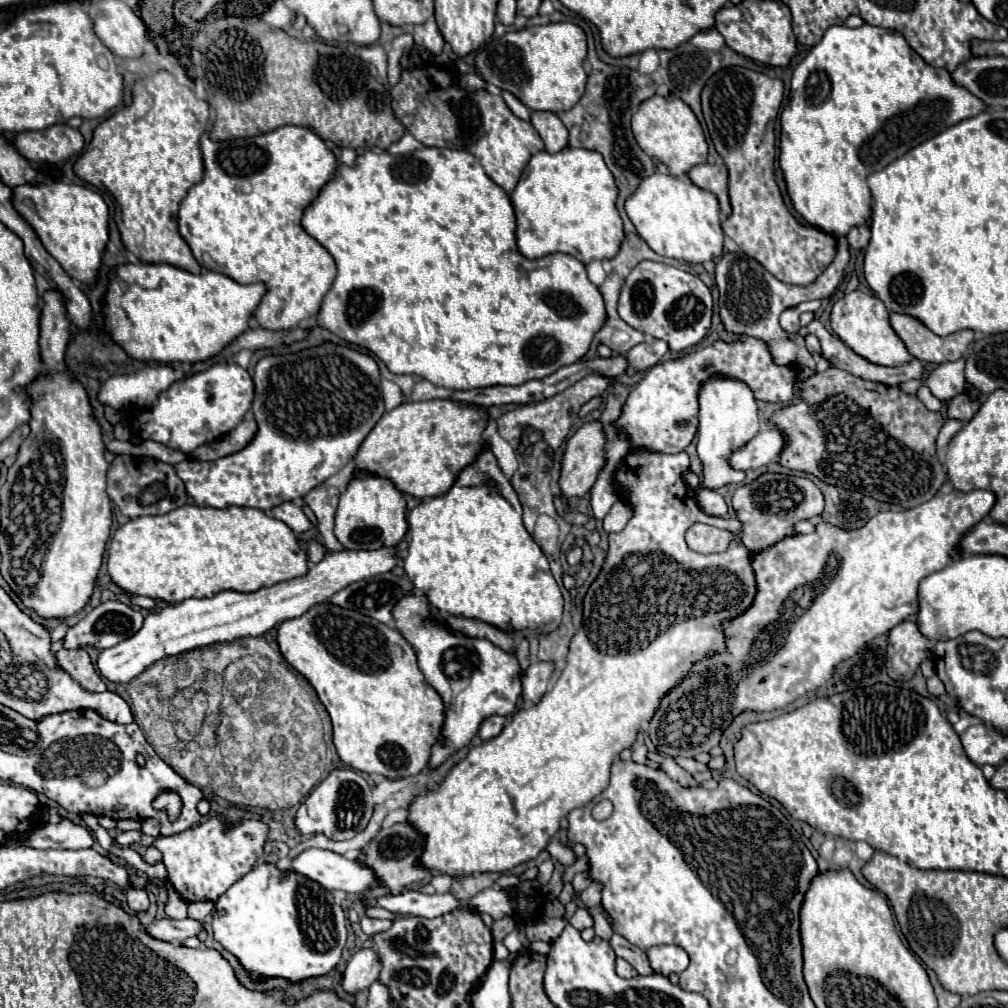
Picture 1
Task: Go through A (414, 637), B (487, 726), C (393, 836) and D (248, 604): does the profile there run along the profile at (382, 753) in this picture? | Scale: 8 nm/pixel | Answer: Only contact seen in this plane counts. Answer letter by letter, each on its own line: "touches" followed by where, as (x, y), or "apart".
A: touches (430, 685)
B: apart
C: apart
D: touches (301, 615)

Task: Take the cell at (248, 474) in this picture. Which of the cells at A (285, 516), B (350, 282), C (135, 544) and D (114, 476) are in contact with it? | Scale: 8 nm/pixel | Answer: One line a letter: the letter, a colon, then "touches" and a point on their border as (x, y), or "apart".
A: touches (284, 502)
B: touches (358, 348)
C: touches (229, 506)
D: touches (182, 481)

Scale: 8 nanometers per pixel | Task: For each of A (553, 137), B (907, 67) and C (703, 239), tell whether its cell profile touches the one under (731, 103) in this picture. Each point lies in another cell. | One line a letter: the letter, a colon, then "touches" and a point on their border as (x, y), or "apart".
A: apart
B: touches (822, 230)
C: touches (721, 228)

